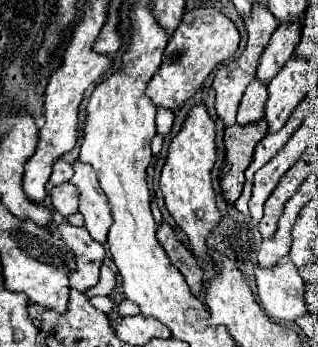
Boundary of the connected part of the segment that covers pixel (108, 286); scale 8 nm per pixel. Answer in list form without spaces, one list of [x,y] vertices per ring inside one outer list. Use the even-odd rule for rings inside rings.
[[[102,265],[102,283],[98,283],[95,287],[89,289],[85,295],[88,298],[94,296],[109,296],[116,285],[114,272],[106,265]]]

